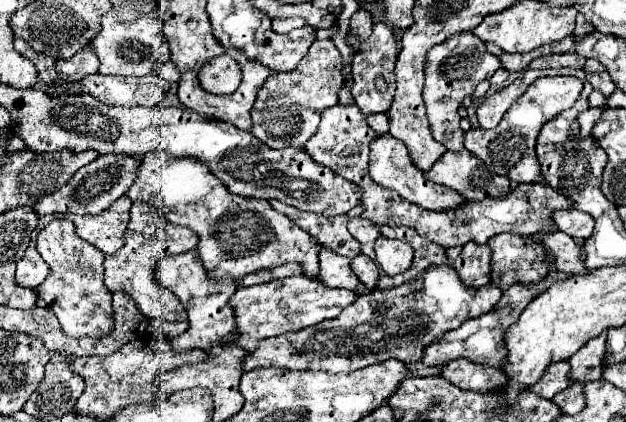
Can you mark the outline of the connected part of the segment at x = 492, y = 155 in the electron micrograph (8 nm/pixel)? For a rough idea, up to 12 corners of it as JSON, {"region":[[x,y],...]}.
{"region":[[544,76],[494,130],[470,128],[464,148],[492,172],[538,182],[540,128],[574,106],[582,82]]}

